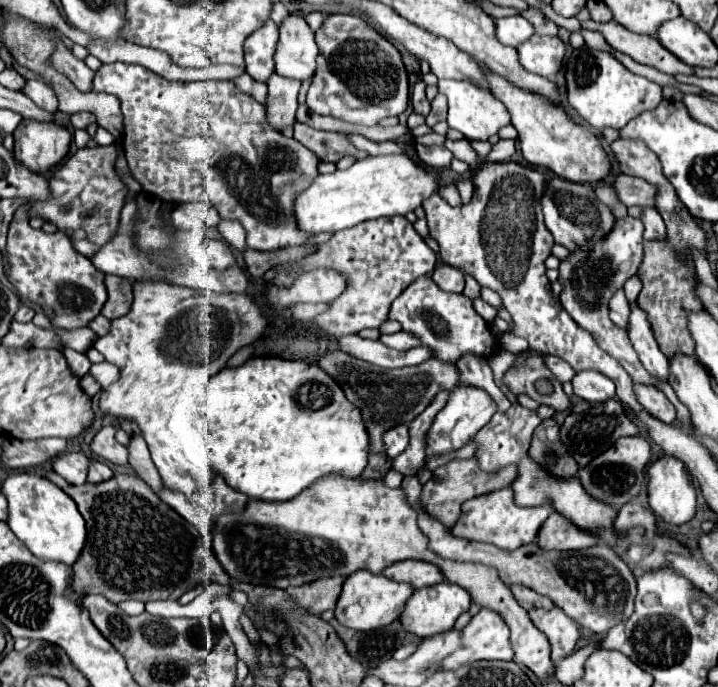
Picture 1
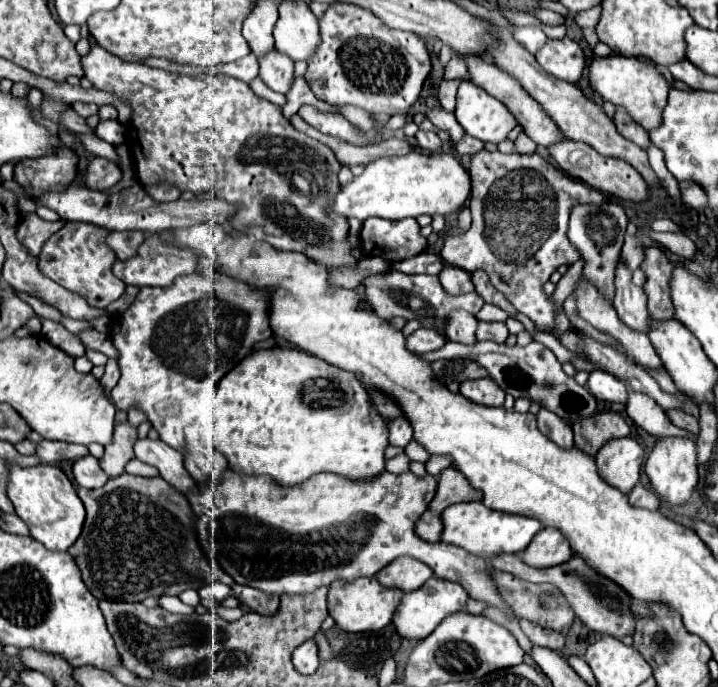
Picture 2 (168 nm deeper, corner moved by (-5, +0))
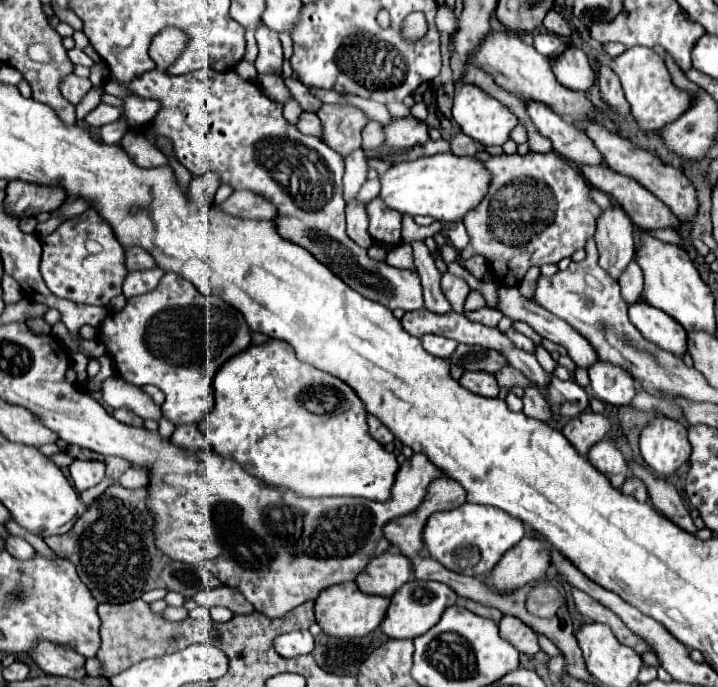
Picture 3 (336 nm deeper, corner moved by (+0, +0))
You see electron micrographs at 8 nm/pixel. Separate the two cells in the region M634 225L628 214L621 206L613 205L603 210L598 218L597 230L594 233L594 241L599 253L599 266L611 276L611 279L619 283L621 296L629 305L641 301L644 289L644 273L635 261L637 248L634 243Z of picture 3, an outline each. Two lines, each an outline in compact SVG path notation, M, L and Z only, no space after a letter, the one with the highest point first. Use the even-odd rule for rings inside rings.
M614 204L598 218L593 240L599 253L599 266L617 283L637 253L633 234L633 222L621 206Z
M635 259L629 262L627 270L623 272L621 281L619 281L621 296L629 305L641 301L641 295L644 289L644 273L638 266Z

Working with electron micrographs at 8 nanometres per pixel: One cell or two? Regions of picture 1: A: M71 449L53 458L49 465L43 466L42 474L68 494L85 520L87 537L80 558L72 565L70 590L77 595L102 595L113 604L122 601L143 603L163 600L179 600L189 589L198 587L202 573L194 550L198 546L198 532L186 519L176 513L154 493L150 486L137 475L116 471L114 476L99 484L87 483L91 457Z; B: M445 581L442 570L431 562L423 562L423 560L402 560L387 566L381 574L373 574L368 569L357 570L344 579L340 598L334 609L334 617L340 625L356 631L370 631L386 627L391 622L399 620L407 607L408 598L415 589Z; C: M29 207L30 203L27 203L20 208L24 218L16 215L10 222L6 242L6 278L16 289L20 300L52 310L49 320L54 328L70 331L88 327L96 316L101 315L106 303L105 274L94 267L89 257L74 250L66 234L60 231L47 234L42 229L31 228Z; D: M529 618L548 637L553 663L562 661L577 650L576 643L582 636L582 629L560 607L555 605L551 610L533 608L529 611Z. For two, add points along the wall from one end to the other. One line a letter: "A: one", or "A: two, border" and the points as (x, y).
A: two, border (49, 464), (61, 477), (71, 483), (86, 483)
B: two, border (381, 574), (397, 581), (408, 583), (415, 588)
C: one
D: one

